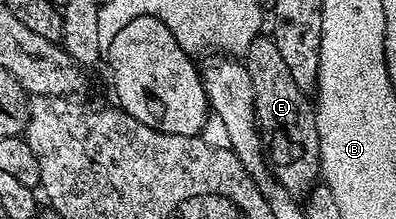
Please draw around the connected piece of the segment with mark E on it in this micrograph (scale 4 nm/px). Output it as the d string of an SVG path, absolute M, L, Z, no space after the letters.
M258 35L248 49L244 50L243 64L251 75L251 87L255 91L255 115L261 139L268 150L267 160L273 175L287 192L294 195L308 194L311 184L318 180L321 171L314 102L310 94L304 93L299 83L295 83L272 36Z

